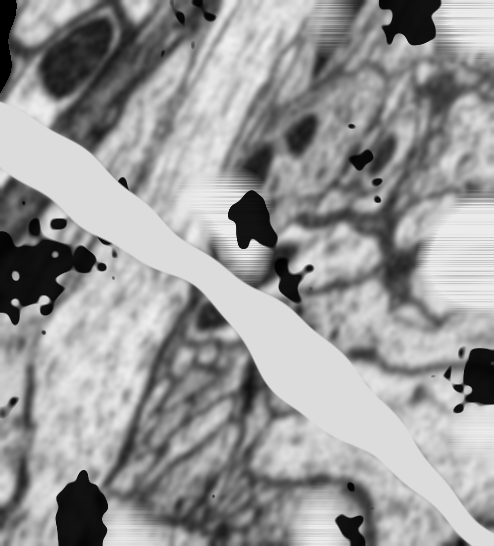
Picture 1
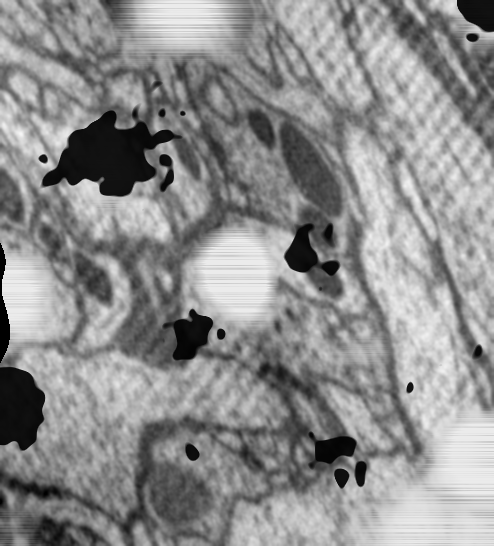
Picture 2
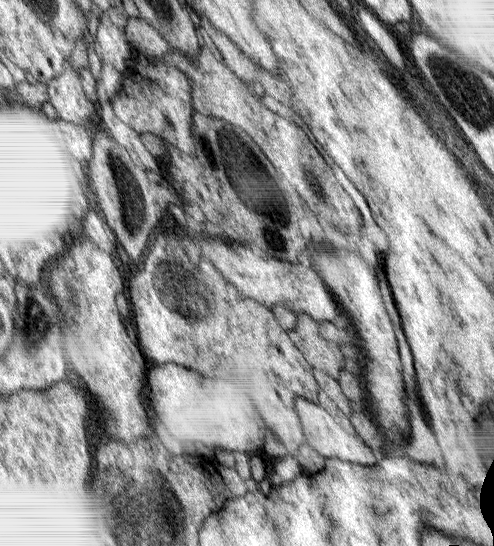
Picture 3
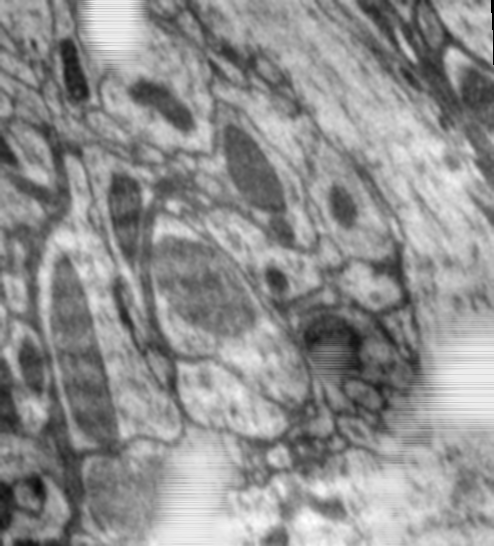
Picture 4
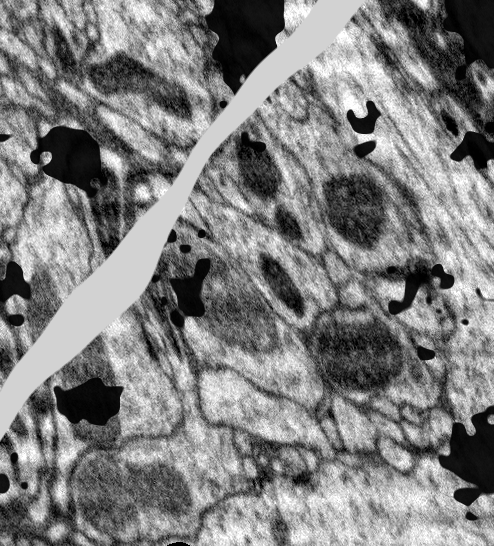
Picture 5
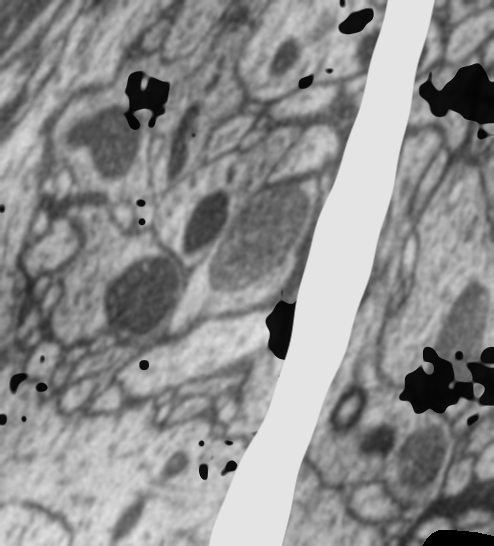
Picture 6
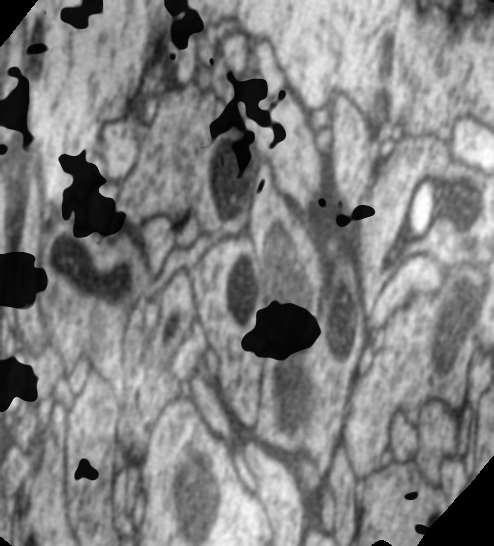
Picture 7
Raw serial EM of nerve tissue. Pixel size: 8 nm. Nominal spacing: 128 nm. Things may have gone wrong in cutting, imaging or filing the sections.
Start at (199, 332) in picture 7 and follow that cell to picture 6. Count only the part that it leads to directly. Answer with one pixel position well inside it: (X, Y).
(224, 138)

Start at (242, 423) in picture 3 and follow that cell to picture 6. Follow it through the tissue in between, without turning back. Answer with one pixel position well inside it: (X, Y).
(223, 344)

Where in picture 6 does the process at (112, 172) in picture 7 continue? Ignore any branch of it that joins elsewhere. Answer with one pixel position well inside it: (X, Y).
(63, 239)

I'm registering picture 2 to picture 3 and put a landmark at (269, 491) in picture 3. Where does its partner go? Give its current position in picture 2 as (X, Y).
(304, 474)

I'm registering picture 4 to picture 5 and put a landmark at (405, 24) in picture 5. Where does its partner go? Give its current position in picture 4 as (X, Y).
(379, 7)

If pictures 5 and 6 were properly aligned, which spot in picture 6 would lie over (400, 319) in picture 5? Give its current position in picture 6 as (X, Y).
(90, 256)

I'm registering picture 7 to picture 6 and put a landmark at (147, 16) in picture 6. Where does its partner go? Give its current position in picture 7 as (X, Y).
(63, 394)

